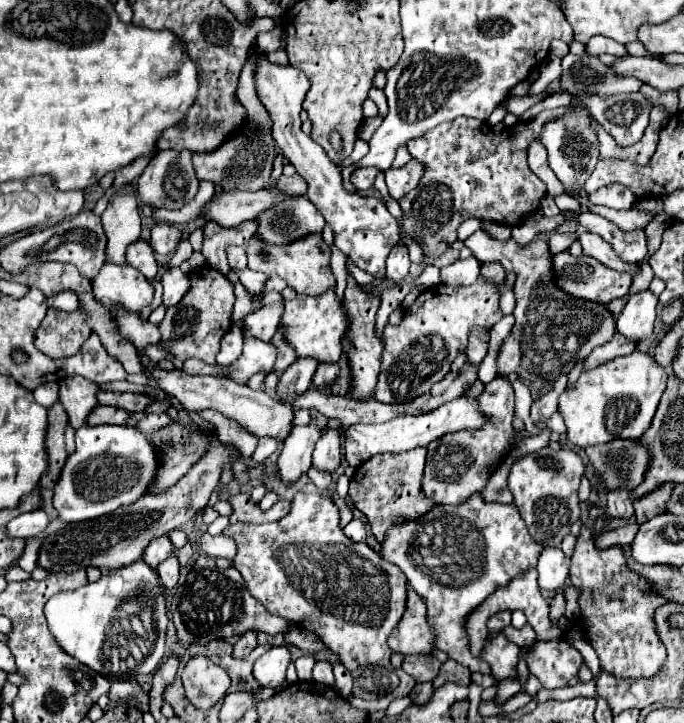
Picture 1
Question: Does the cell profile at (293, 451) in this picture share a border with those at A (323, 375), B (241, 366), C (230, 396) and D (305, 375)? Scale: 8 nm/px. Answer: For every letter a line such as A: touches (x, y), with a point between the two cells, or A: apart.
A: apart
B: apart
C: touches (287, 435)
D: apart

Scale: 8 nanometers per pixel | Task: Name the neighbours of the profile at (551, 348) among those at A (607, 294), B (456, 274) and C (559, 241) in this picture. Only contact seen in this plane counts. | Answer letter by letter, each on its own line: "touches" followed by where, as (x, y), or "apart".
A: touches (566, 292)
B: touches (477, 259)
C: touches (548, 246)

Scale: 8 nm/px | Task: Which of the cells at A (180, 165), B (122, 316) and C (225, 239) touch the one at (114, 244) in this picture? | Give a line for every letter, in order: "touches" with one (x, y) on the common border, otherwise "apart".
A: touches (137, 198)
B: apart
C: apart

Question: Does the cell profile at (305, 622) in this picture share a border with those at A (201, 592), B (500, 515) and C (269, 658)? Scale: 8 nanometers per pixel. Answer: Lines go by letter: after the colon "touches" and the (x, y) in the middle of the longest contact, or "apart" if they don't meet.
A: touches (259, 600)
B: touches (396, 565)
C: apart

